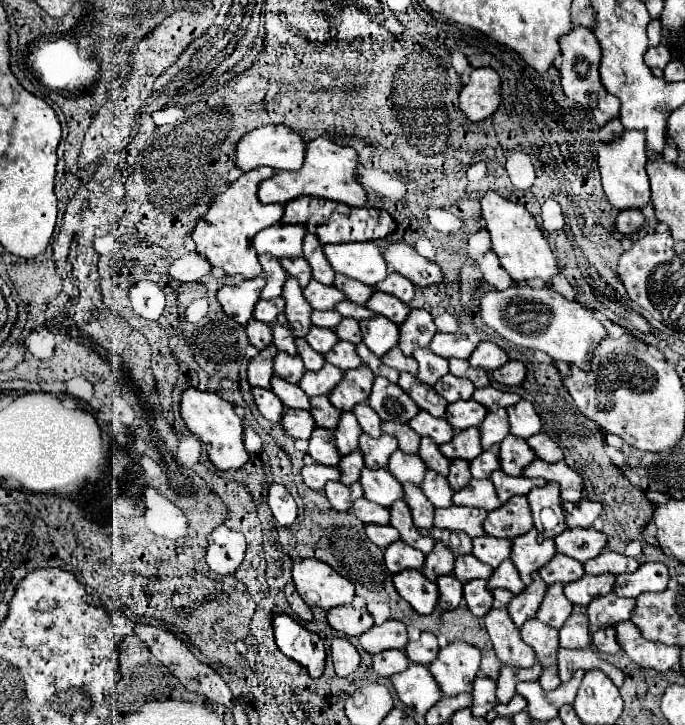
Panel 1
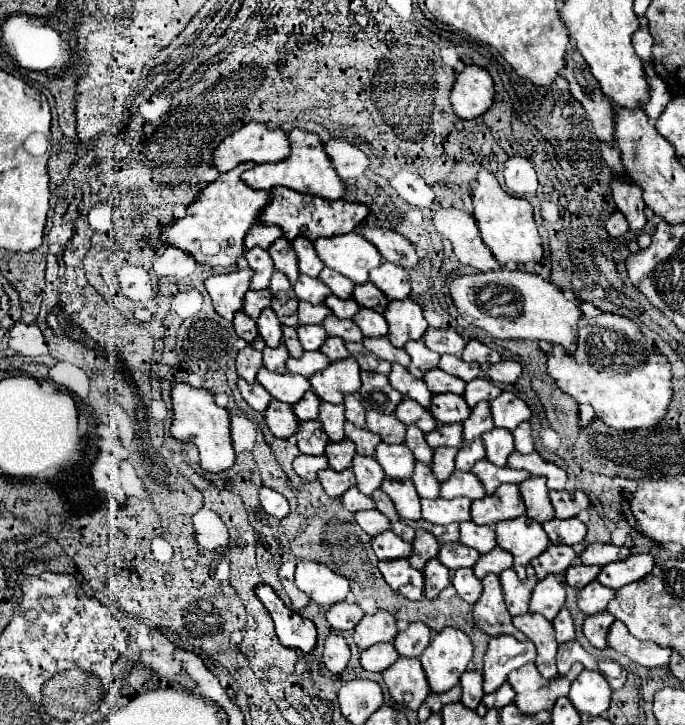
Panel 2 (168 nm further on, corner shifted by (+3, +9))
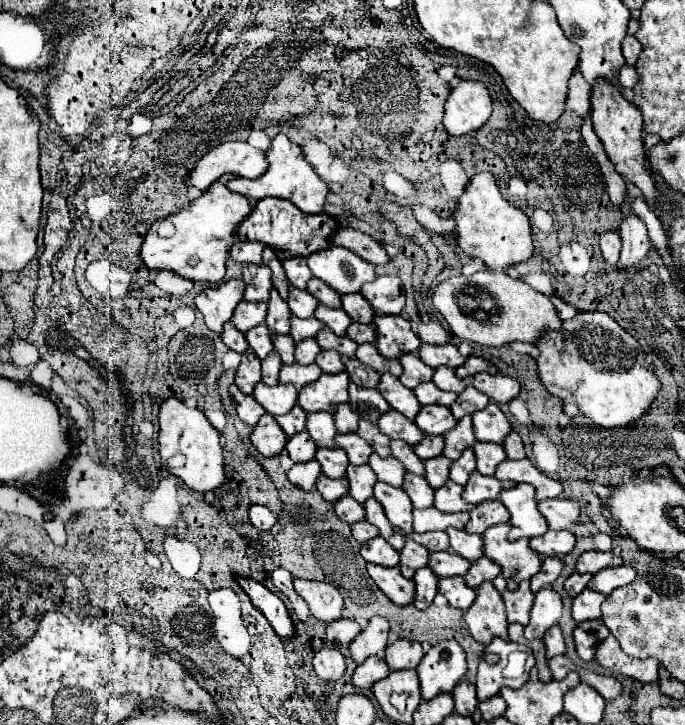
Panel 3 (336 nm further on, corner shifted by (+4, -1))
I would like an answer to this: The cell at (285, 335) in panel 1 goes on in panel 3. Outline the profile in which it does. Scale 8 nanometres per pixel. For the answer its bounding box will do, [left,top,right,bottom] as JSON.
[246,324,274,360]

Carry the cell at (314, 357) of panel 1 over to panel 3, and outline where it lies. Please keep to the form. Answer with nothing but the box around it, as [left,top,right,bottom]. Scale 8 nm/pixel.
[272,334,294,364]

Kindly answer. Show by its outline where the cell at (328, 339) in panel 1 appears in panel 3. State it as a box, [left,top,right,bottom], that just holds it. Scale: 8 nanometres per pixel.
[296,338,320,364]

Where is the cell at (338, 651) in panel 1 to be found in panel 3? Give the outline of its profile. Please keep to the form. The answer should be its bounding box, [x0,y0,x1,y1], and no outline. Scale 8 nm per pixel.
[312,648,346,682]

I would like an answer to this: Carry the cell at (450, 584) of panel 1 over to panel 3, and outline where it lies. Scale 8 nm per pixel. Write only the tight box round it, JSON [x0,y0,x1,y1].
[414,568,438,608]

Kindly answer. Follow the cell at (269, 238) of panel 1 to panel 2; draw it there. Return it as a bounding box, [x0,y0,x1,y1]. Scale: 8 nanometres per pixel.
[245,224,281,248]

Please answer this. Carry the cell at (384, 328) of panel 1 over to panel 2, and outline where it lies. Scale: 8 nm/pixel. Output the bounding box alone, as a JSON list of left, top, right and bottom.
[353,308,389,338]

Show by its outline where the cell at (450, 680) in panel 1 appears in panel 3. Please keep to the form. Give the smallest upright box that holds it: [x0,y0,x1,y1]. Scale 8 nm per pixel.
[416,640,466,700]

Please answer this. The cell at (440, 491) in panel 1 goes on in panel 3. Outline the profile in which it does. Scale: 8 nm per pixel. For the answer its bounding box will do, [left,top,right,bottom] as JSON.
[404,474,434,508]

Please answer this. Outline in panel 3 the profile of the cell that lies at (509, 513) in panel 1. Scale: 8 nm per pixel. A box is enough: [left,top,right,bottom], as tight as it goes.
[466,500,508,534]

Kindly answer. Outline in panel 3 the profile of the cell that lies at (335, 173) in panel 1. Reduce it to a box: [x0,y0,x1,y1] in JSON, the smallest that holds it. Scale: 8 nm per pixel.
[226,134,330,214]

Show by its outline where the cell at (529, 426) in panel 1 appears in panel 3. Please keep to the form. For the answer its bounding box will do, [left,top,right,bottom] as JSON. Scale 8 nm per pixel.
[472,402,512,444]

